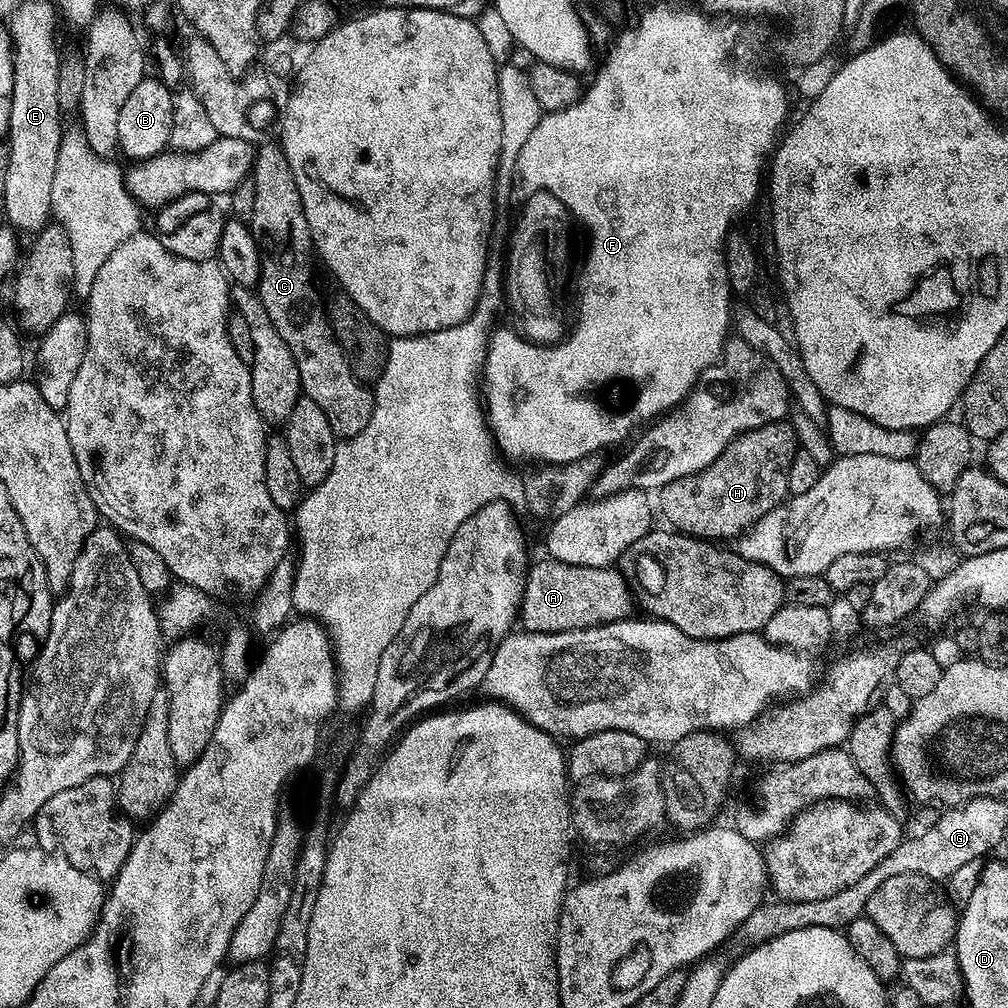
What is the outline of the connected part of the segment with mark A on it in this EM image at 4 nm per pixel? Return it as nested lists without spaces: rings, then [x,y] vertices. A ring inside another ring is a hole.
[[[543,558],[531,565],[524,583],[524,593],[520,602],[518,624],[526,632],[569,632],[579,628],[597,628],[600,624],[609,624],[629,619],[633,615],[634,592],[629,581],[624,579],[623,572],[615,567],[595,568],[563,564],[561,560]]]

